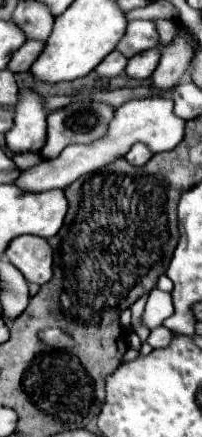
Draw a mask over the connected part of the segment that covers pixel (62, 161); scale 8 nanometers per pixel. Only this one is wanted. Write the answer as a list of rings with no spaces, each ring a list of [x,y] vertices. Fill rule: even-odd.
[[[152,96],[152,98],[144,98],[144,100],[130,100],[116,110],[114,120],[110,122],[108,134],[102,140],[96,140],[88,146],[70,146],[58,158],[42,160],[40,164],[22,172],[22,176],[16,180],[16,184],[28,192],[66,188],[80,176],[96,172],[96,170],[104,168],[106,164],[110,164],[112,160],[116,160],[118,156],[124,156],[130,150],[130,146],[136,142],[146,144],[154,154],[176,148],[184,138],[184,126],[186,126],[186,120],[180,120],[180,116],[174,114],[174,102],[170,98]]]

